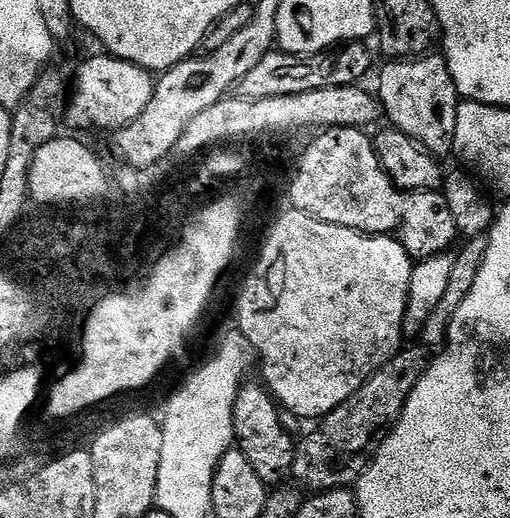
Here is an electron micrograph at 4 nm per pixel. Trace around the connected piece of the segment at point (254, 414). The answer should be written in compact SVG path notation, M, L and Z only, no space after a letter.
M247 382L238 392L238 403L234 407L234 438L237 450L242 451L244 457L252 461L252 469L260 473L260 481L273 489L291 478L296 439L290 436L289 429L282 424L283 412L274 396L261 382L258 383Z

